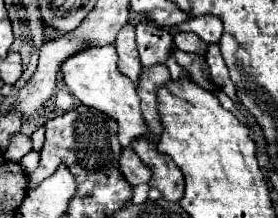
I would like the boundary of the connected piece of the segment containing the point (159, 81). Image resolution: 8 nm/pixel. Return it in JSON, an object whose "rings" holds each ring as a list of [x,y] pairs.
{"rings":[[[164,64],[142,68],[142,72],[138,76],[138,96],[142,100],[140,110],[142,110],[142,116],[144,116],[146,124],[152,128],[156,138],[162,132],[162,124],[158,120],[158,108],[156,108],[156,92],[168,80],[170,80],[170,72]]]}

